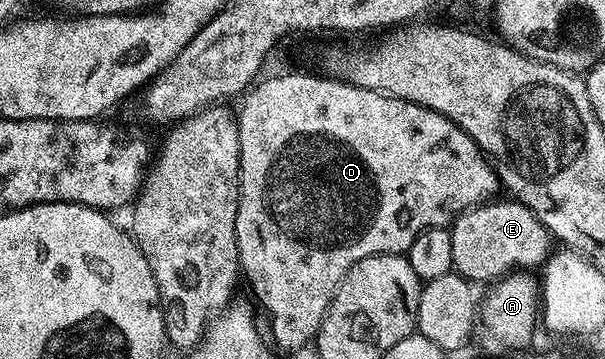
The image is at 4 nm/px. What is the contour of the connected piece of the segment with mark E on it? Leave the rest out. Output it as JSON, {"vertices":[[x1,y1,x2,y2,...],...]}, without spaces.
{"vertices":[[515,201,500,202,483,204,464,212,451,226,453,270,469,282,495,280,517,268,516,265,522,265,524,269,541,266,549,254,550,237,532,211]]}

